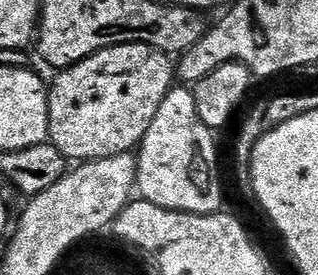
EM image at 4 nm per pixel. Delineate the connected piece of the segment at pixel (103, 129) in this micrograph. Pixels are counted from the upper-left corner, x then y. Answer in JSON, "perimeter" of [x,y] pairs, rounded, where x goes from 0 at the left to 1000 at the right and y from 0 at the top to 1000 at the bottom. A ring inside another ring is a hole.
{"perimeter":[[[393,156],[362,171],[330,171],[299,200],[280,200],[239,236],[186,255],[151,316],[157,349],[157,502],[189,556],[220,585],[336,578],[355,564],[418,553],[465,484],[503,367],[553,302],[553,229],[519,185],[450,156]]]}

